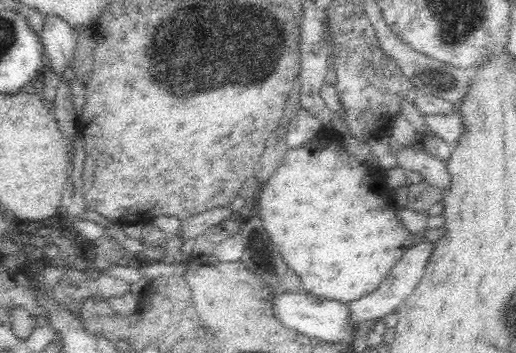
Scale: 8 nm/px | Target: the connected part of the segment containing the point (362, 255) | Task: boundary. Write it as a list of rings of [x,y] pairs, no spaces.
[[[322,128],[313,139],[285,153],[283,163],[263,185],[253,212],[285,263],[301,277],[304,293],[349,305],[371,294],[391,268],[411,249],[418,235],[409,231],[395,216],[396,206],[383,193],[383,183],[349,154],[334,132]]]

